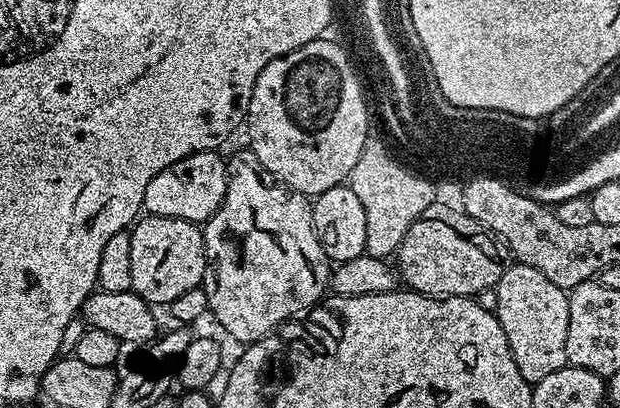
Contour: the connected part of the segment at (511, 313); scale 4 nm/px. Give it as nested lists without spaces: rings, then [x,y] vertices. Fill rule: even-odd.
[[[512,263],[493,290],[493,312],[509,339],[509,351],[517,371],[529,383],[546,379],[553,371],[561,371],[567,363],[565,339],[569,335],[568,294],[557,283],[549,283],[537,267]]]

